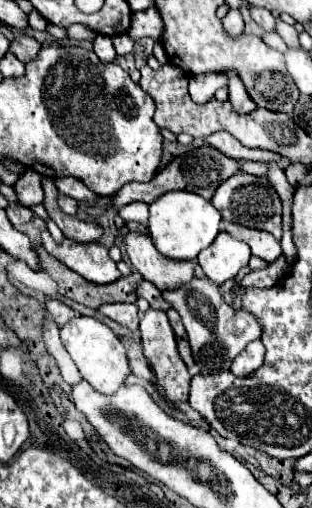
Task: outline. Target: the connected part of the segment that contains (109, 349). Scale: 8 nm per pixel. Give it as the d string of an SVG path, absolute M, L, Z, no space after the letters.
M81 315L73 317L67 325L61 327L61 341L71 359L75 361L83 379L89 381L103 395L115 393L131 373L127 361L127 349L119 341L119 337L105 323L93 317L81 317Z

